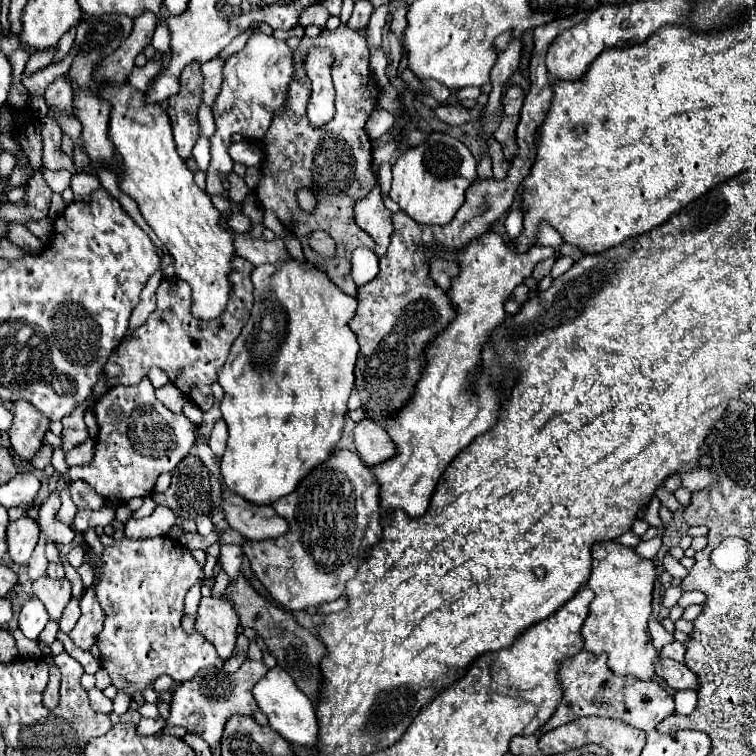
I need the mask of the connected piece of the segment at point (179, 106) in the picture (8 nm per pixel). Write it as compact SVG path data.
M189 65L181 73L181 91L169 97L169 119L173 127L173 137L177 143L177 153L183 159L191 157L191 149L199 137L197 107L201 103L201 71L199 65Z

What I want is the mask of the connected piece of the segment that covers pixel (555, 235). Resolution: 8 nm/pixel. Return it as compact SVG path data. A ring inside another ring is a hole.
M543 221L539 225L539 231L537 231L537 245L547 245L547 247L557 249L563 245L563 237L555 227L551 227L547 221Z

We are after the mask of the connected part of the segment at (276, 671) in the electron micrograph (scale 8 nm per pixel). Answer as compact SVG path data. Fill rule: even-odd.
M273 667L267 671L267 675L253 687L253 695L255 701L259 705L259 709L267 715L269 725L289 743L301 745L301 747L315 747L319 741L319 721L317 721L317 713L313 703L309 701L309 697L305 697L305 693L301 693L295 685L295 681L281 669L281 667Z

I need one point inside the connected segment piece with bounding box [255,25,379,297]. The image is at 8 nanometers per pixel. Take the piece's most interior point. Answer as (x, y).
(334, 161)

